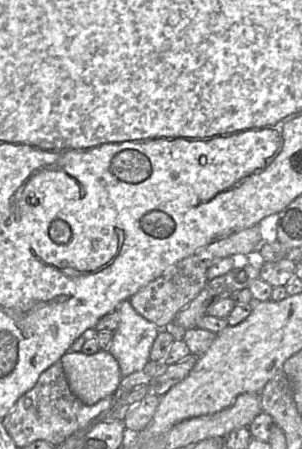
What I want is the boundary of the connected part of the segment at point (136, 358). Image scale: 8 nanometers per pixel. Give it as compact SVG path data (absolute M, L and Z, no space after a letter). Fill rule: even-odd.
M129 299L121 302L115 310L120 321L108 351L117 360L121 375L125 377L145 366L160 329L142 317Z

